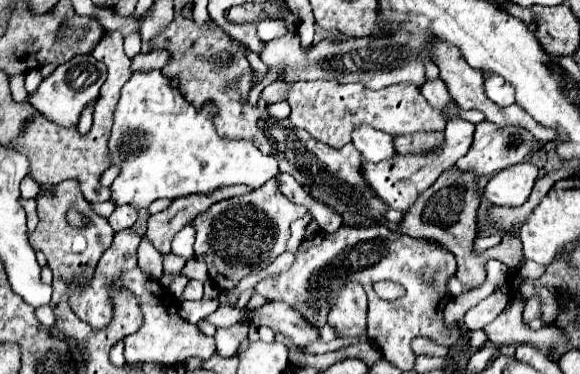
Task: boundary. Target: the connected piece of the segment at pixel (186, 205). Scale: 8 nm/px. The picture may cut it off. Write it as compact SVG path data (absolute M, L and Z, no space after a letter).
M225 186L225 188L217 188L215 192L209 194L201 194L201 196L183 196L171 202L171 206L163 212L157 212L153 216L149 216L149 224L147 224L147 236L153 242L153 246L167 254L171 252L171 240L173 236L185 228L197 214L205 212L211 204L225 200L225 198L233 198L237 194L247 194L253 188L249 186Z

